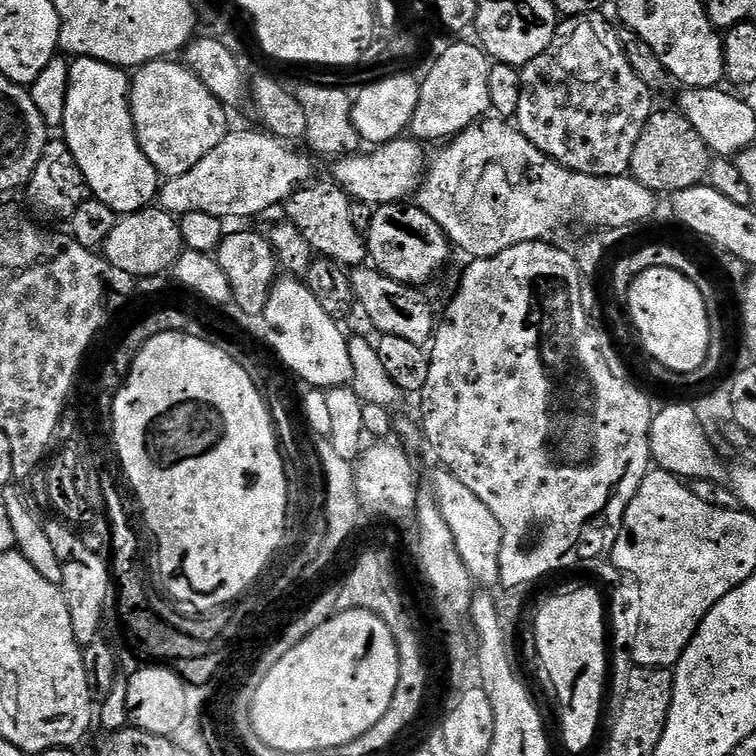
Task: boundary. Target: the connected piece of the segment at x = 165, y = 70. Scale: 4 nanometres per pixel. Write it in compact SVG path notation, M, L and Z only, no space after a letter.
M161 58L135 69L128 94L138 146L142 146L142 154L150 158L164 178L194 170L230 131L225 105L202 86L191 70L176 62L172 58Z

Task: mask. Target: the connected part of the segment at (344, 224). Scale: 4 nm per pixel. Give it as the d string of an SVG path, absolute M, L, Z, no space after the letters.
M335 182L328 184L309 183L299 188L286 201L286 219L310 242L313 253L336 261L341 266L360 266L369 259L368 245L365 237L350 222L349 211L351 199L347 192Z

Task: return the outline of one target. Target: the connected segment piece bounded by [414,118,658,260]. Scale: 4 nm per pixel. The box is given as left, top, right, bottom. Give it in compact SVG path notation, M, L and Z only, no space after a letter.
M500 118L476 121L441 148L444 149L433 160L431 157L427 161L424 179L414 193L414 203L438 222L449 241L455 247L457 244L468 258L490 258L502 254L502 250L510 250L510 246L544 240L551 237L548 235L559 224L568 224L571 220L589 224L592 230L621 230L650 219L656 212L657 193L642 186L642 182L632 175L591 176L572 172L542 154L542 150L535 148L519 128Z

